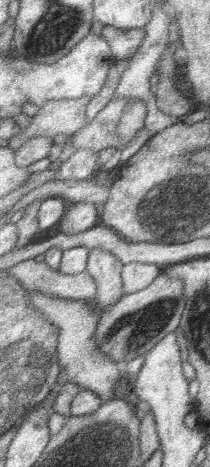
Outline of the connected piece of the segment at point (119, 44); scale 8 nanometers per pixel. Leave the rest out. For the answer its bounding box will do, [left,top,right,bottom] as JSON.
[98,25,146,61]

